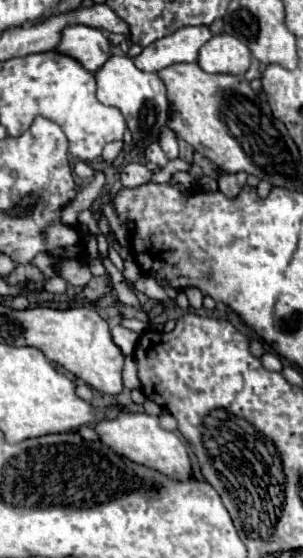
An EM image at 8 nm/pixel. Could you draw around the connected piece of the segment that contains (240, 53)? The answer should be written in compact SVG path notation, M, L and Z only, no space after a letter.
M214 35L202 45L198 55L198 65L206 73L244 75L250 67L250 61L250 49L232 35Z

